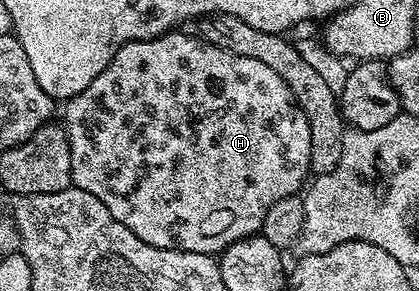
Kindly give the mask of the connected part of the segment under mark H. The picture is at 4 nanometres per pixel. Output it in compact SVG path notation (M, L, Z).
M186 30L165 32L151 40L137 40L120 46L106 69L96 74L96 78L92 78L92 82L88 82L80 94L65 101L64 127L68 134L68 146L72 150L73 187L96 194L96 198L104 202L107 214L116 222L128 226L128 230L132 230L132 234L136 234L136 238L145 244L157 248L175 248L181 252L220 254L232 242L261 233L264 214L268 214L268 210L272 210L280 198L296 196L303 191L311 175L312 134L308 130L304 110L296 102L292 90L288 90L288 82L284 82L276 70L264 66L264 62L256 62L256 58L244 58L210 44L201 35L189 36L182 31Z

